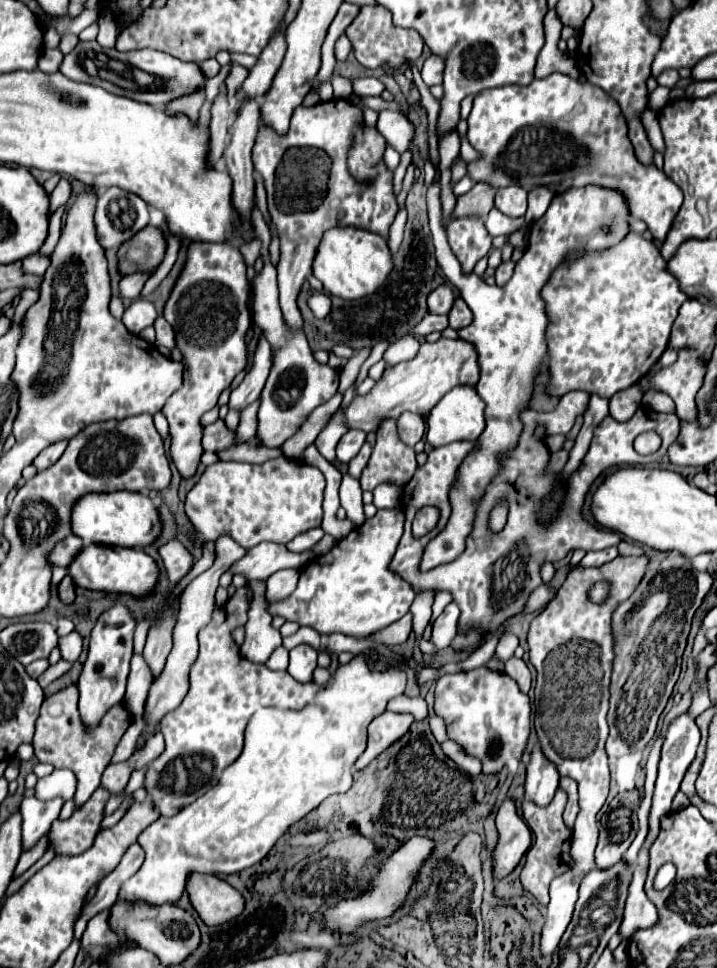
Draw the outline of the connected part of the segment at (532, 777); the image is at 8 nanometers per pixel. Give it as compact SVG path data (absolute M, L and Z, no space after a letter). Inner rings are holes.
M538 744L530 753L527 765L527 783L525 783L525 799L533 801L539 807L547 807L559 787L559 775L555 767L547 761Z

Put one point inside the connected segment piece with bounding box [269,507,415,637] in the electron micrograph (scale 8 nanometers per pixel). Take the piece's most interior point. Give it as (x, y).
(351, 590)

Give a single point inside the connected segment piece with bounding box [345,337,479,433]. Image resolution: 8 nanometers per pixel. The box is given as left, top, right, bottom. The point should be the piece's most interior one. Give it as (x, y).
(416, 385)

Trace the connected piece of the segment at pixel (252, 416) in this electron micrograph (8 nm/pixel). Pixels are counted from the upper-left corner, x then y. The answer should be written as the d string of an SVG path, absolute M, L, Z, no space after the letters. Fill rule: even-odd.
M255 401L245 411L241 411L241 421L235 431L235 443L243 443L243 441L253 439L253 435L257 431L257 407L259 407L259 401Z

